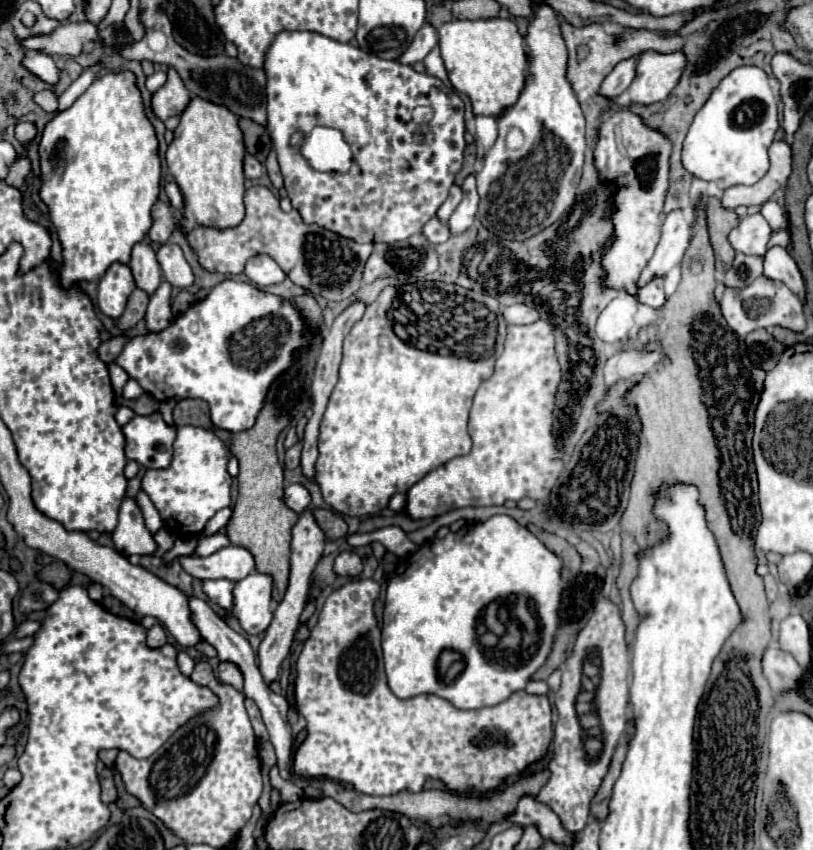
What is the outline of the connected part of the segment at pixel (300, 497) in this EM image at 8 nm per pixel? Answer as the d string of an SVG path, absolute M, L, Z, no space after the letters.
M289 484L285 488L285 504L297 514L301 514L311 506L311 494L303 484Z

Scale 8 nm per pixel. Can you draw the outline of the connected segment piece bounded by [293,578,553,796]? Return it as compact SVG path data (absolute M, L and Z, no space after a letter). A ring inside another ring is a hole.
M373 578L349 580L349 584L329 594L315 628L303 642L297 660L295 706L307 720L307 738L295 754L295 774L303 778L325 776L349 782L357 792L371 796L389 796L403 790L421 792L427 778L443 780L449 790L497 790L505 778L521 774L547 752L553 738L547 696L513 692L507 700L477 710L457 710L451 702L435 694L419 694L399 700L389 690L383 670L381 630L373 610L377 598L379 584Z

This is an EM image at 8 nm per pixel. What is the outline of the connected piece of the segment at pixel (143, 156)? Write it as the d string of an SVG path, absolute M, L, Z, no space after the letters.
M121 70L95 78L69 110L57 112L45 126L39 158L43 182L41 200L49 206L53 226L63 246L61 286L69 290L77 280L97 280L113 262L127 264L131 248L141 242L151 228L151 206L157 200L161 178L159 144L155 128L145 114L135 74Z

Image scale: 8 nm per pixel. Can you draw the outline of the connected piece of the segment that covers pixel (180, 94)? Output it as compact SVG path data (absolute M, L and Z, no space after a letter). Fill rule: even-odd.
M169 70L167 84L153 94L151 104L153 112L161 120L167 120L169 116L181 116L181 112L187 108L189 102L191 102L189 90L185 90L185 84L181 82L181 78L177 78L177 72Z

